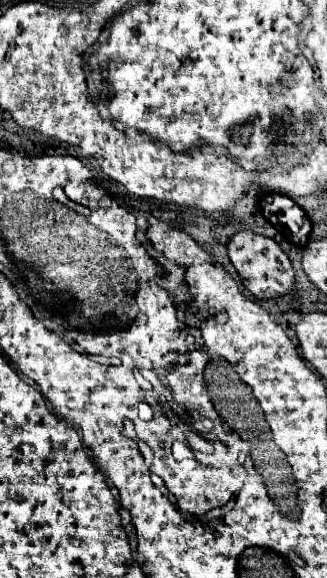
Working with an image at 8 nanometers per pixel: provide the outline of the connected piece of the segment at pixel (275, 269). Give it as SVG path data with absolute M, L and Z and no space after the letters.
M237 232L229 240L229 258L233 266L237 268L243 286L257 298L257 300L269 300L277 296L285 296L295 286L295 270L287 256L287 252L273 240L265 238L253 232Z

